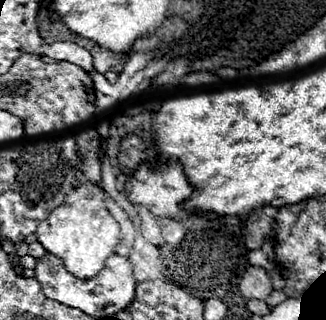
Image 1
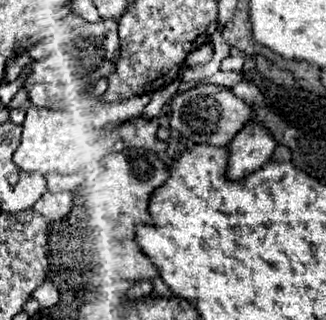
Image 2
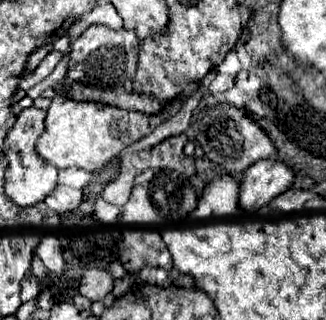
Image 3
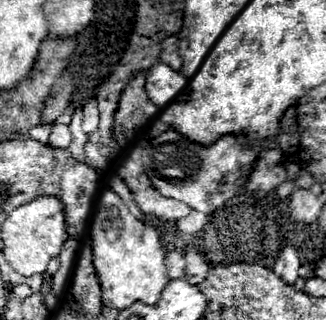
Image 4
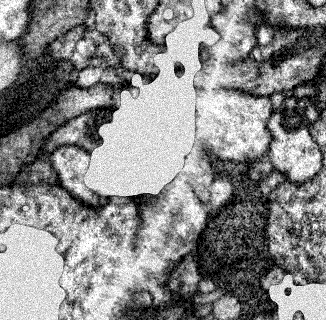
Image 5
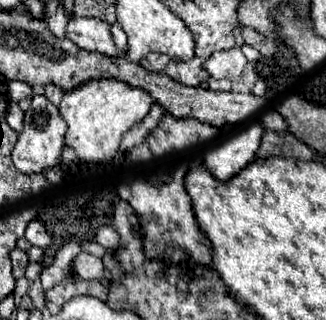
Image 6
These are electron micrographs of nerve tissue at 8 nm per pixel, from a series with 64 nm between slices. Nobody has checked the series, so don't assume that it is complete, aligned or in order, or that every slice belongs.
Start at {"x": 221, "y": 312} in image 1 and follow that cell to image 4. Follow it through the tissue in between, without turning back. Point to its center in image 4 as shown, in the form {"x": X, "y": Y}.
{"x": 287, "y": 265}

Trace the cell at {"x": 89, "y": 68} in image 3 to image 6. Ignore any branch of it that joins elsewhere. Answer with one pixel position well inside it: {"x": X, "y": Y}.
{"x": 94, "y": 35}

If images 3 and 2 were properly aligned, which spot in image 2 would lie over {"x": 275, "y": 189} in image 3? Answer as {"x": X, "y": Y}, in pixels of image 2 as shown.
{"x": 253, "y": 166}

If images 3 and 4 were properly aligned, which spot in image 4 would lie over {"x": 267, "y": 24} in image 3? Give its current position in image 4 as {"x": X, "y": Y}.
{"x": 21, "y": 107}

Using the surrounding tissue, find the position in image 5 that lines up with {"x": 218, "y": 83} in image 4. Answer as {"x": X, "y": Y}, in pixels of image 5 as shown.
{"x": 86, "y": 228}

